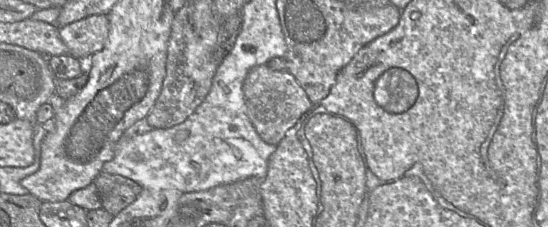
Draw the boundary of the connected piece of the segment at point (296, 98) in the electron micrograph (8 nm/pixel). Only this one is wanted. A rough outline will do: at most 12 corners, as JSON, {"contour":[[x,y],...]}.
{"contour":[[288,70],[243,83],[253,126],[272,145],[314,106]]}

